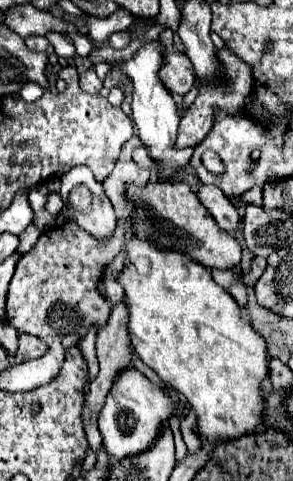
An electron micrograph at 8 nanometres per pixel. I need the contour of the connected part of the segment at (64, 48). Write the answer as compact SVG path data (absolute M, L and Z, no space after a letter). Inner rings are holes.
M47 32L47 36L45 36L51 44L53 44L53 48L55 48L55 54L59 56L59 58L67 58L67 60L71 60L77 52L75 52L75 46L73 44L69 44L59 32Z

